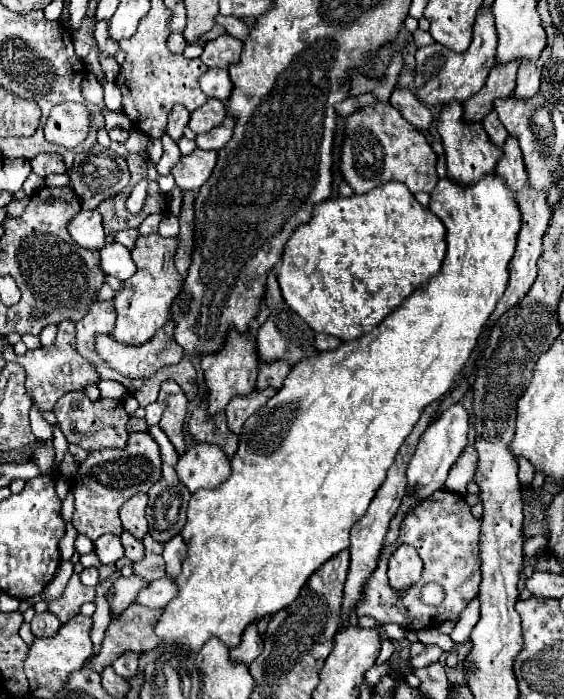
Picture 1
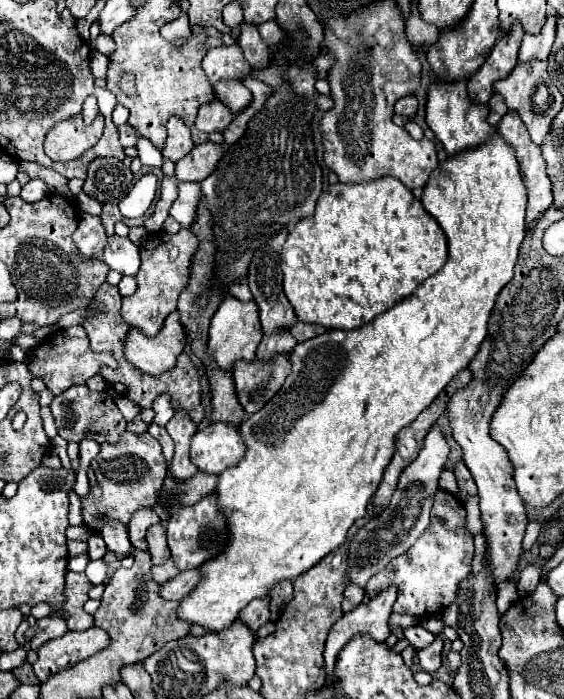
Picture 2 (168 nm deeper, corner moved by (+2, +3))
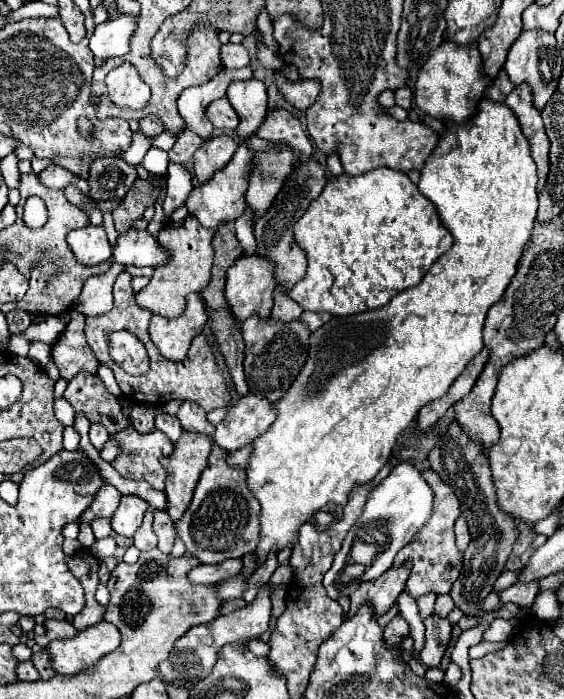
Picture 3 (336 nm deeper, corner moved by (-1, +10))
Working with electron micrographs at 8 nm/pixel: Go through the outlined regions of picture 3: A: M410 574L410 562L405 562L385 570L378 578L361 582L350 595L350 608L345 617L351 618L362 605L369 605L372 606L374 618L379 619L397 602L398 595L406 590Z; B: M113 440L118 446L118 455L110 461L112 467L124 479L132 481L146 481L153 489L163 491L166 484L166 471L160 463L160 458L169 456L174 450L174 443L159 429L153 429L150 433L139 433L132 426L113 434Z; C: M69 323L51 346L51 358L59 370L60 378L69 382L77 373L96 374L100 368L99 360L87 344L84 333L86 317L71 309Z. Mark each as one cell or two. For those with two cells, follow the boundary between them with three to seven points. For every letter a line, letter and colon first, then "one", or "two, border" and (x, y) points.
A: one
B: one
C: one

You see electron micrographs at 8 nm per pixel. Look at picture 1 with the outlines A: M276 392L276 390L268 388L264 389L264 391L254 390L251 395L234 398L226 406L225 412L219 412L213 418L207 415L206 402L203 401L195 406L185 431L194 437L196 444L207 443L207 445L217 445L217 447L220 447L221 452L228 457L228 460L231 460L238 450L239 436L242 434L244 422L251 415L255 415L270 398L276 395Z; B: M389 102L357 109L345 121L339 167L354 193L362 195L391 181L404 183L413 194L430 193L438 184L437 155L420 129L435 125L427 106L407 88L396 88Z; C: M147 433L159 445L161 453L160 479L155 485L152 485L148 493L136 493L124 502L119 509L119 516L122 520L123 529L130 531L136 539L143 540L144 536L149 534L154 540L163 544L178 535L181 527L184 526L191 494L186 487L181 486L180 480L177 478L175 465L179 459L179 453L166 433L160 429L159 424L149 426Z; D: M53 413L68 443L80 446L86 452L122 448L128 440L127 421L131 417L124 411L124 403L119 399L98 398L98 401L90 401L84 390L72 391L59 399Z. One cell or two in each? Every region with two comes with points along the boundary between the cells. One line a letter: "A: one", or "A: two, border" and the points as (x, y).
A: two, border (225, 412), (224, 416), (227, 427), (238, 436)
B: two, border (389, 101), (408, 121), (411, 121), (419, 129)
C: two, border (147, 493), (148, 499), (144, 509), (147, 533)
D: one

